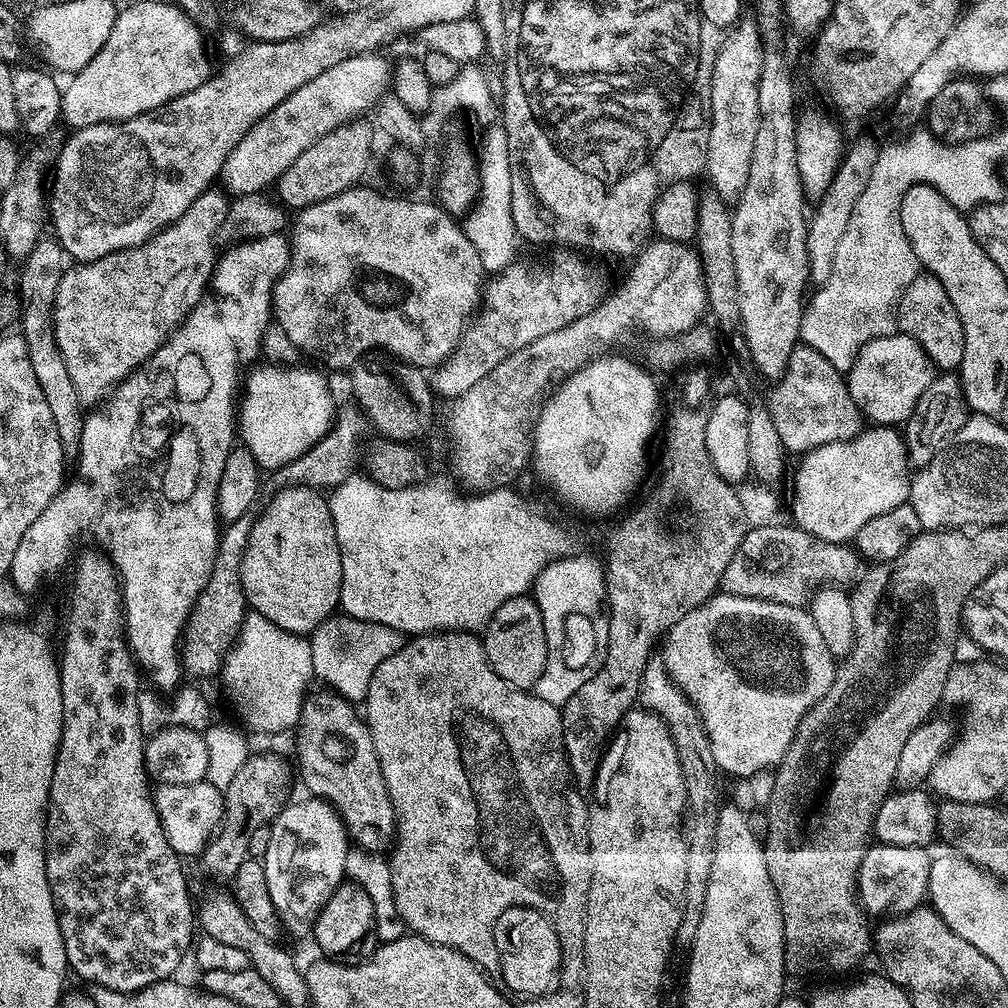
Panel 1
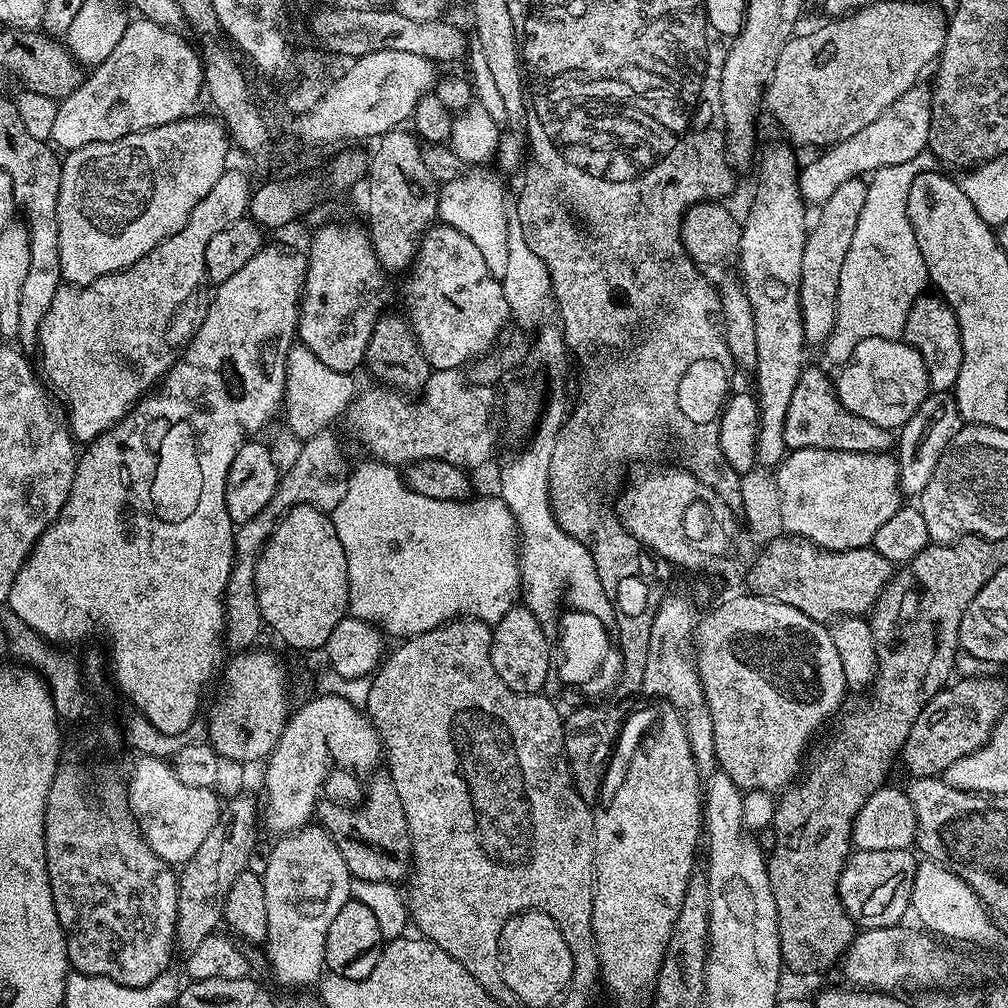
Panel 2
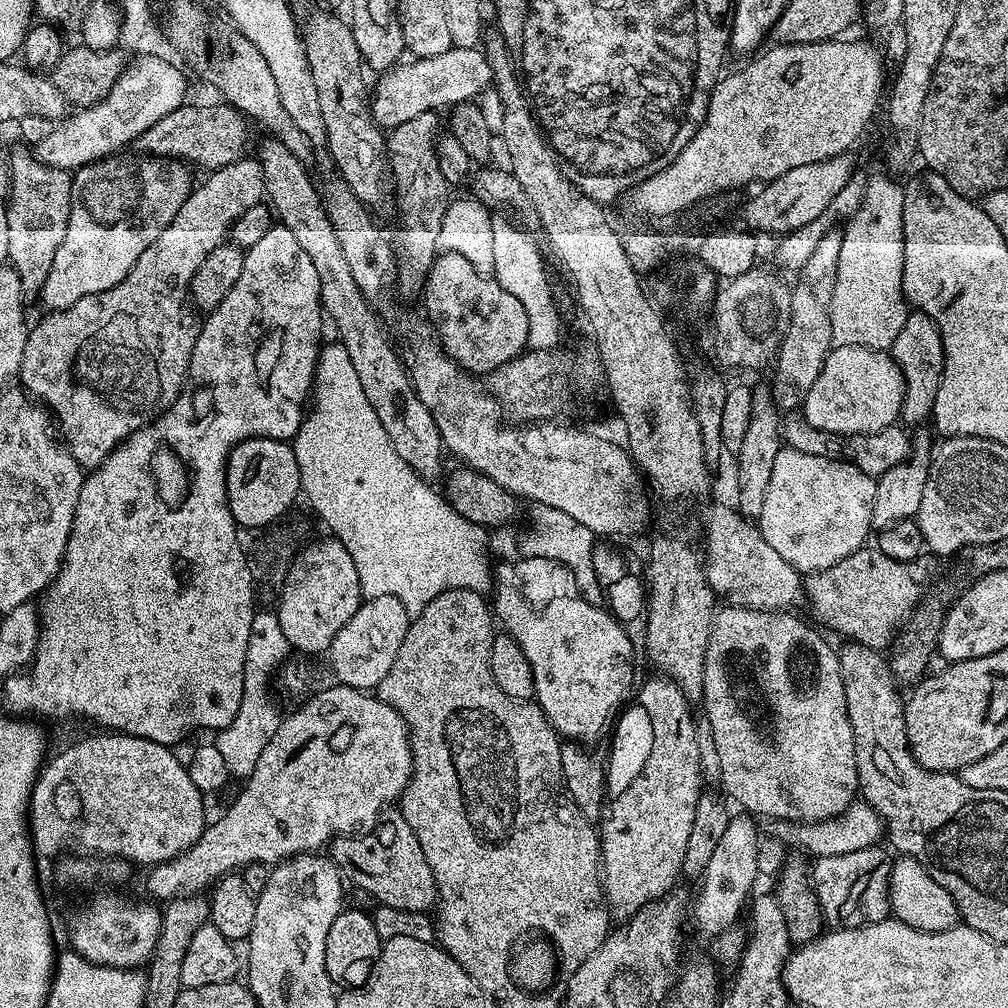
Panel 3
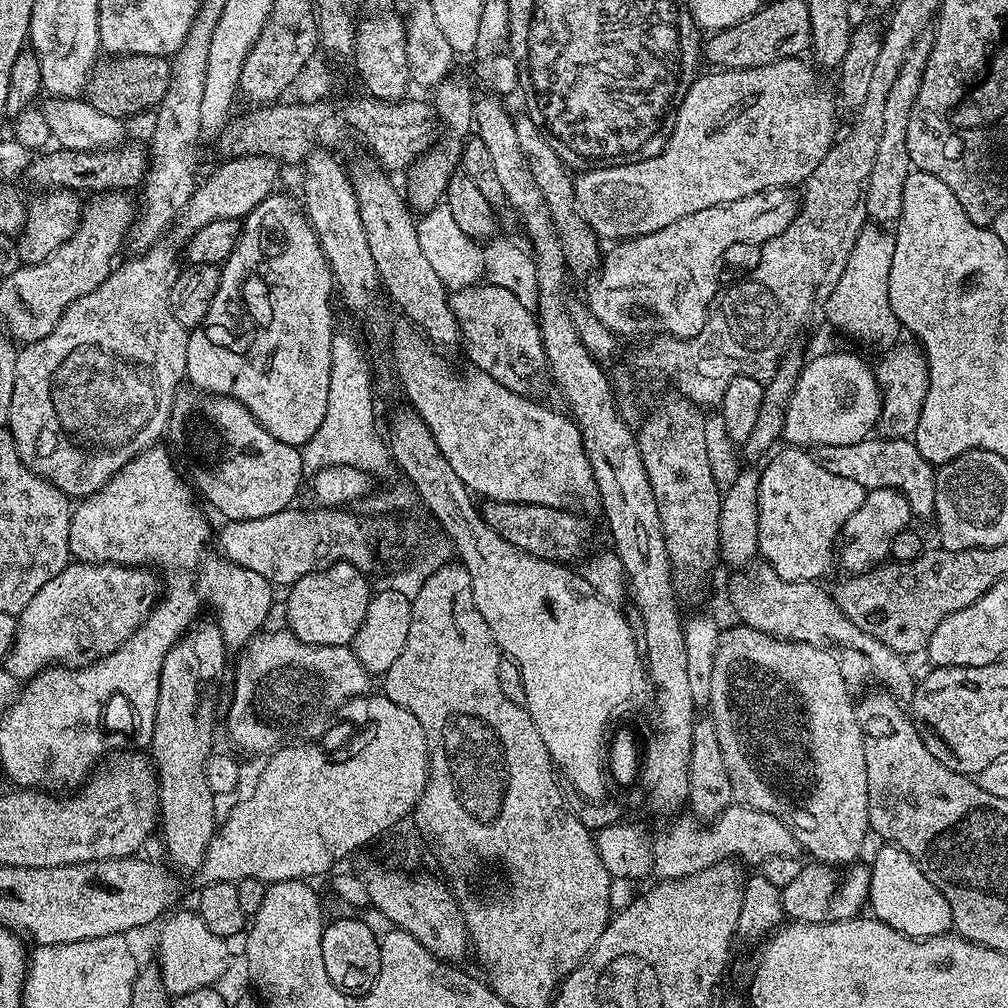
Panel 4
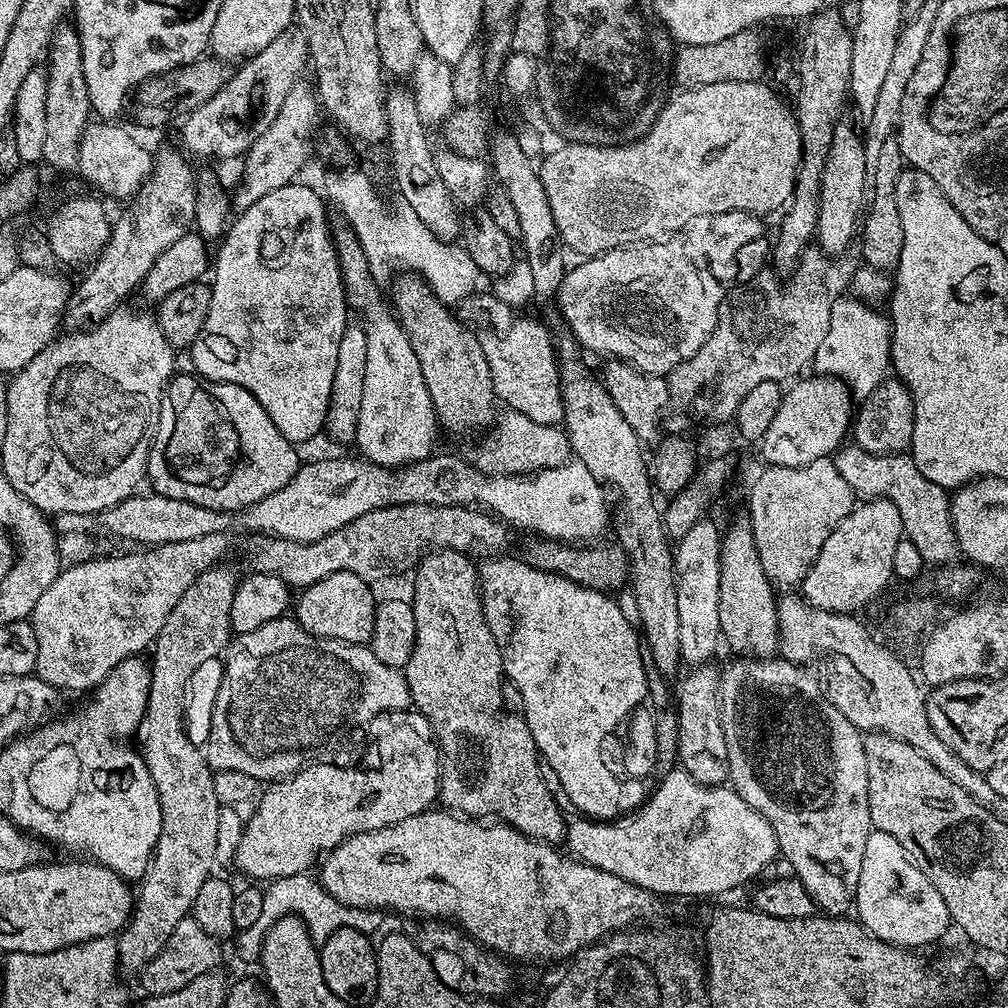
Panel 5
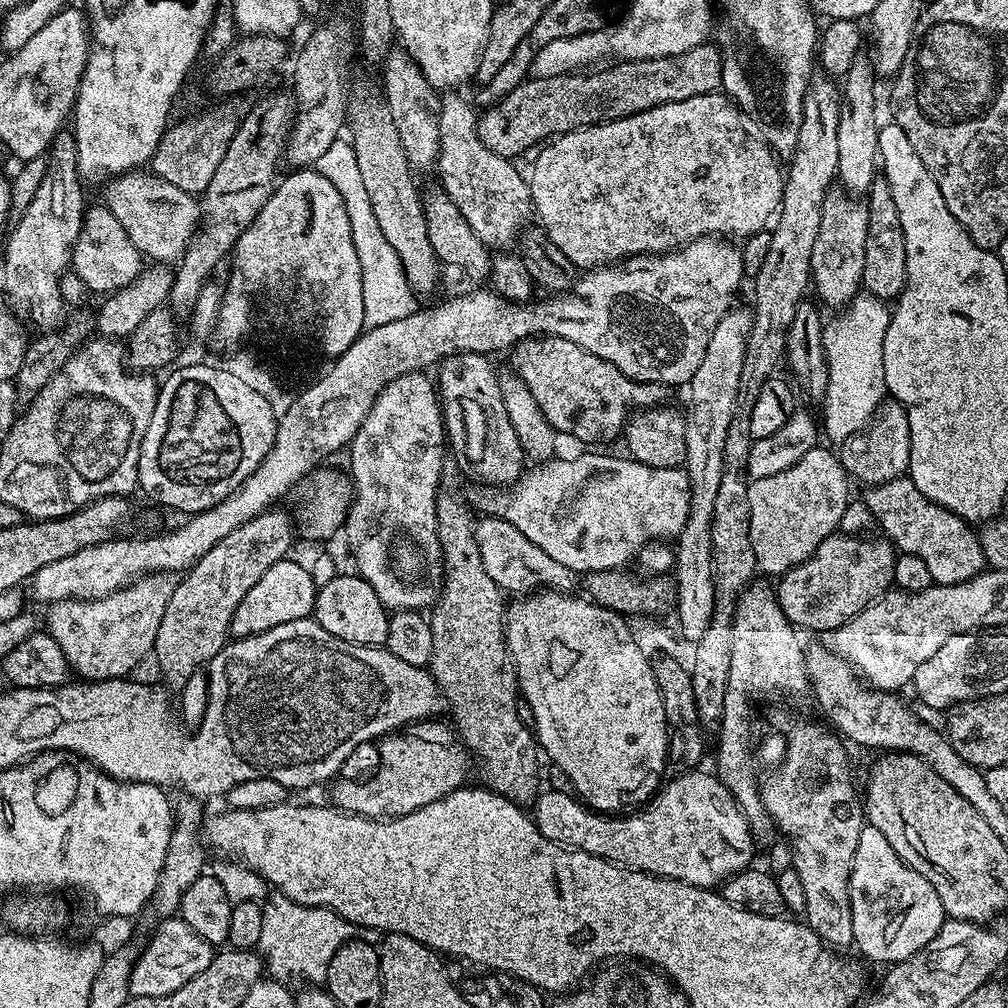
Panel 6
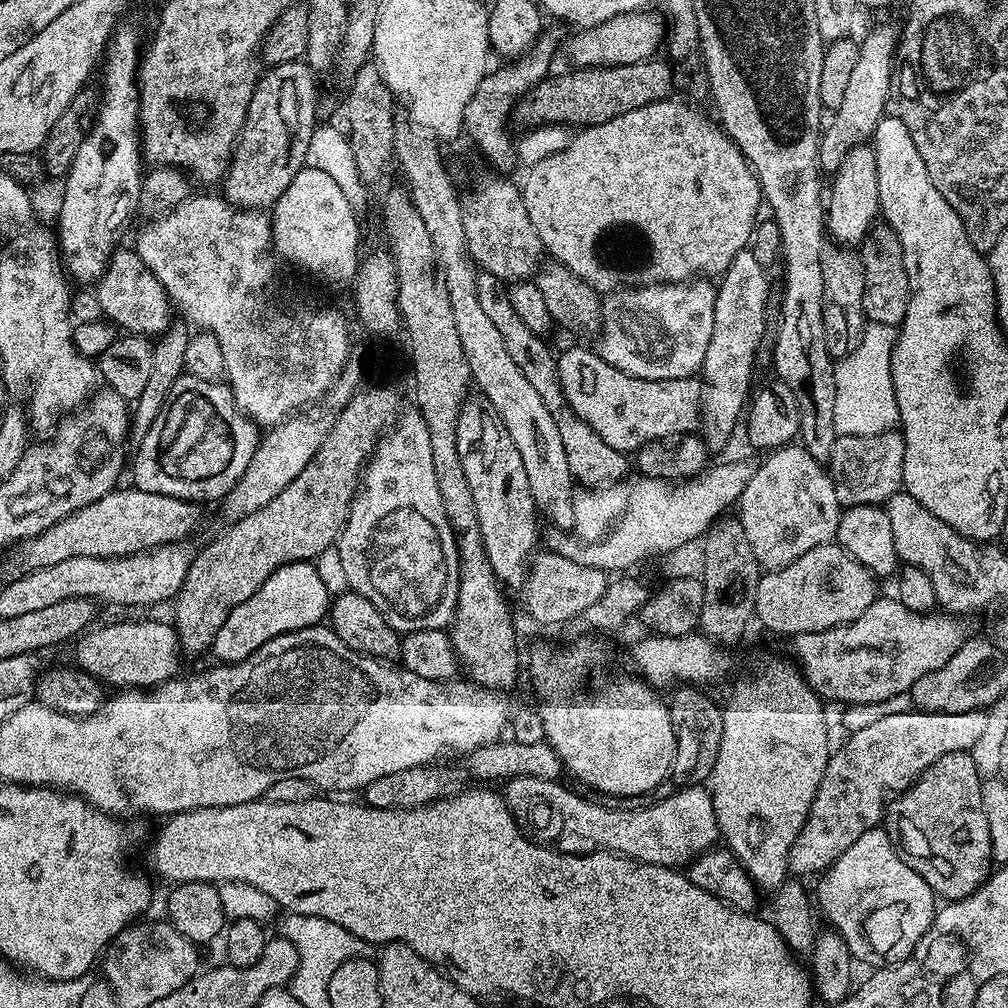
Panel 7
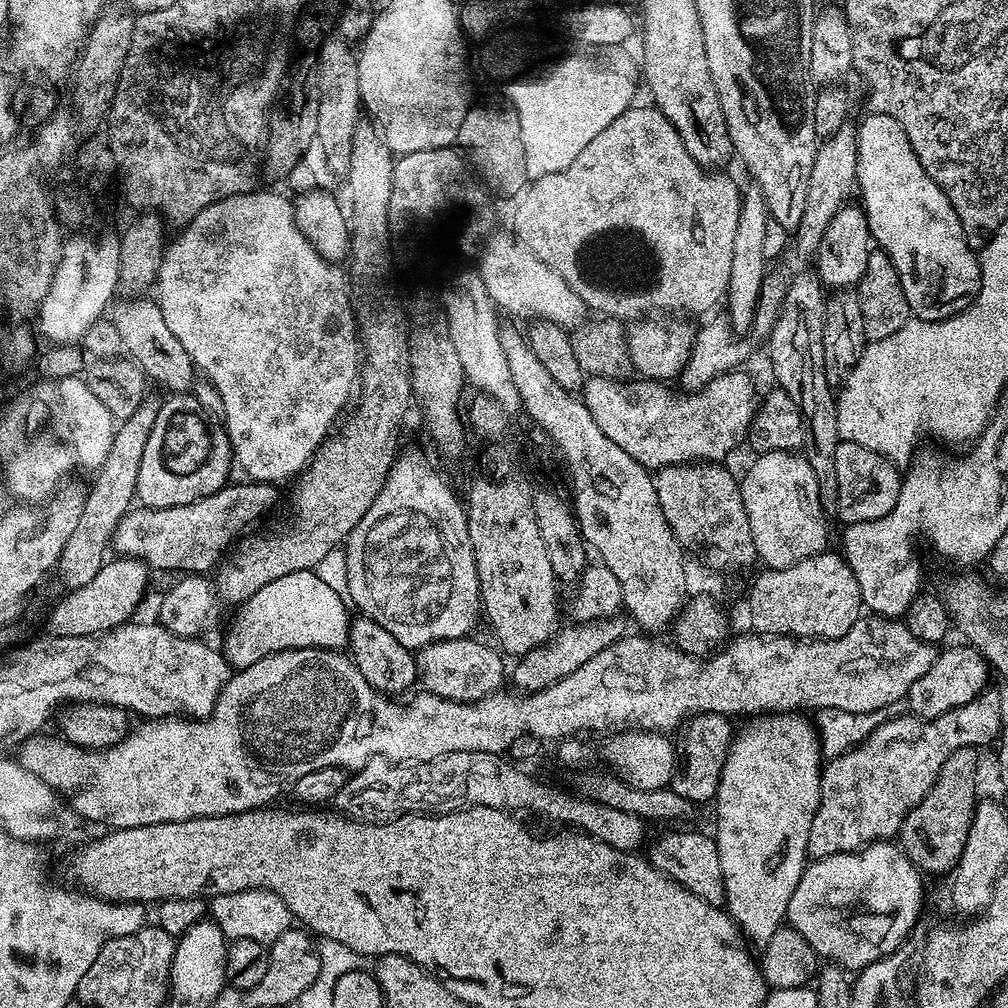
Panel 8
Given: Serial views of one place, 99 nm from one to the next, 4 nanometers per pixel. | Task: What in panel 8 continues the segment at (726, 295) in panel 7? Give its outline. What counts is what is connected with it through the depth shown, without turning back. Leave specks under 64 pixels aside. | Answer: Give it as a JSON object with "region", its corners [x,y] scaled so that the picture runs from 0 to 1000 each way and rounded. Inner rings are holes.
{"region":[[[748,181],[735,186],[731,231],[728,234],[727,255],[725,256],[724,280],[722,281],[723,320],[732,329],[743,328],[750,313],[750,302],[754,298],[755,285],[762,272],[762,259],[757,251],[757,236],[760,232],[760,220],[763,218],[762,205],[756,188]]]}

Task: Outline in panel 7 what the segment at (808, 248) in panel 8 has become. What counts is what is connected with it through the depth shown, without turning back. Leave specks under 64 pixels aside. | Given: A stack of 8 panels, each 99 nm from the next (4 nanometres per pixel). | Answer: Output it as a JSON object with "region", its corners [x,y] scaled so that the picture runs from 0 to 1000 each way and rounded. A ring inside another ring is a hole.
{"region":[[[877,24],[869,28],[858,40],[852,41],[853,53],[851,62],[839,84],[839,93],[835,96],[835,105],[831,105],[824,112],[825,120],[820,120],[813,136],[813,153],[812,167],[814,172],[828,173],[835,165],[835,157],[843,153],[849,143],[860,140],[869,130],[871,121],[879,114],[880,105],[883,103],[885,79],[887,83],[887,64],[891,60],[891,32],[883,25]]]}

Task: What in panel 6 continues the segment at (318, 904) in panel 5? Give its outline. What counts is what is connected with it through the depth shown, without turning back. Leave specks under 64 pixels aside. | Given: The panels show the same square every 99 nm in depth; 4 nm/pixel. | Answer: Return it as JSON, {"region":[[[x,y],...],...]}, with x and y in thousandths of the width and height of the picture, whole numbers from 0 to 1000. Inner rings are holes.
{"region":[[[271,884],[260,898],[262,906],[256,944],[265,967],[279,974],[290,974],[293,968],[299,968],[307,977],[320,977],[325,971],[327,950],[335,946],[342,935],[355,932],[376,938],[379,932],[379,926],[373,921],[354,921],[331,903],[297,897],[275,884]]]}

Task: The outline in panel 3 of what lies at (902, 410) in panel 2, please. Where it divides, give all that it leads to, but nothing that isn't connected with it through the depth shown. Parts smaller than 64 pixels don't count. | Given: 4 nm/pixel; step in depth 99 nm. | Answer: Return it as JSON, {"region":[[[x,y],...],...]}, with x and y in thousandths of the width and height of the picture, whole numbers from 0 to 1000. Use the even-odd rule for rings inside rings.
{"region":[[[857,342],[828,343],[817,356],[808,383],[798,391],[796,412],[813,429],[833,435],[875,429],[893,417],[897,372],[880,348]]]}

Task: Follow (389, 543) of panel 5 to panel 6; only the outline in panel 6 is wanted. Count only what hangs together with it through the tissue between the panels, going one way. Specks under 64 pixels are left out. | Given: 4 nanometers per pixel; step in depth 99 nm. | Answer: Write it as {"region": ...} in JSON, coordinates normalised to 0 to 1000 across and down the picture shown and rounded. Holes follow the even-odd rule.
{"region":[[[477,511],[471,517],[472,537],[474,538],[474,550],[478,550],[478,562],[482,562],[482,569],[490,573],[490,577],[501,588],[527,589],[533,585],[551,585],[554,587],[566,588],[567,583],[572,582],[572,568],[566,567],[558,558],[550,558],[542,546],[530,542],[514,522],[506,522],[493,512]]]}

